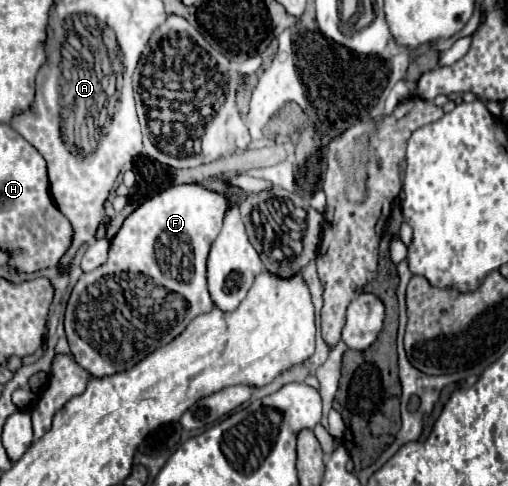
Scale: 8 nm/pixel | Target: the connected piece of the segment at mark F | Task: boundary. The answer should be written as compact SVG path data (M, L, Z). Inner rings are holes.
M176 185L160 191L156 197L138 205L110 241L108 261L90 273L82 273L72 289L66 305L64 329L76 363L92 377L108 377L122 373L140 363L146 355L178 337L186 325L200 313L214 309L214 301L206 287L206 257L210 243L222 227L228 201L220 193L212 193L202 185Z

